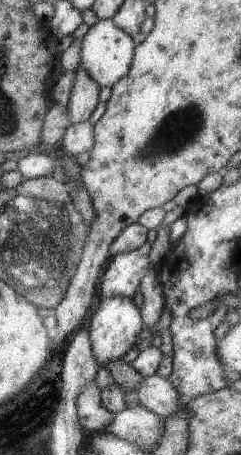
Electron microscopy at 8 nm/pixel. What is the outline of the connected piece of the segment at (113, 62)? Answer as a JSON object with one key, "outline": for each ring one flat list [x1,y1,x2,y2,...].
{"outline":[[112,18,99,20,82,39,81,67,100,88,112,88,130,70,136,47,133,37,121,31]]}

